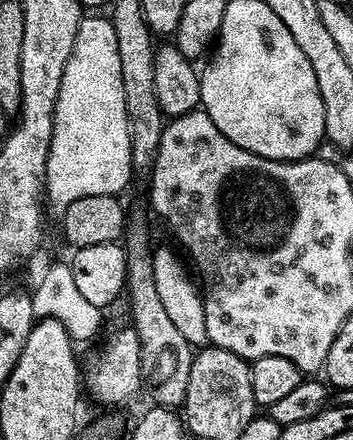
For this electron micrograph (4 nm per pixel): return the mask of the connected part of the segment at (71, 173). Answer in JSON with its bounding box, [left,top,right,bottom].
[46,16,134,219]

